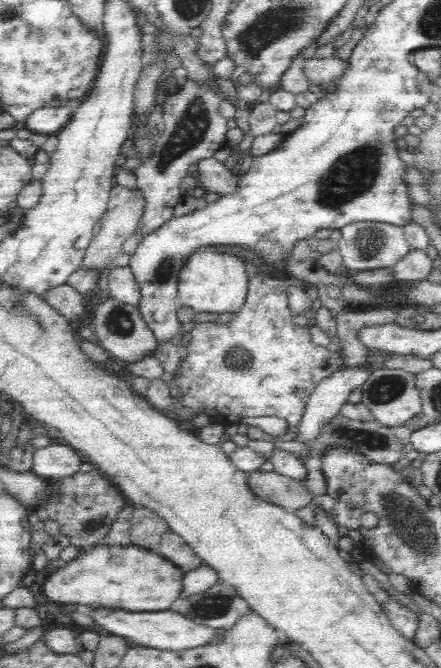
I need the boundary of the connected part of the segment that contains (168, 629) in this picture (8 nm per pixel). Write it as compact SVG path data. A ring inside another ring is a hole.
M90 608L90 616L95 626L100 626L110 635L123 637L134 644L158 650L181 651L197 646L210 644L216 637L219 629L208 628L198 624L183 614L174 612L171 608L151 613L133 613L128 610L114 610L110 608Z

